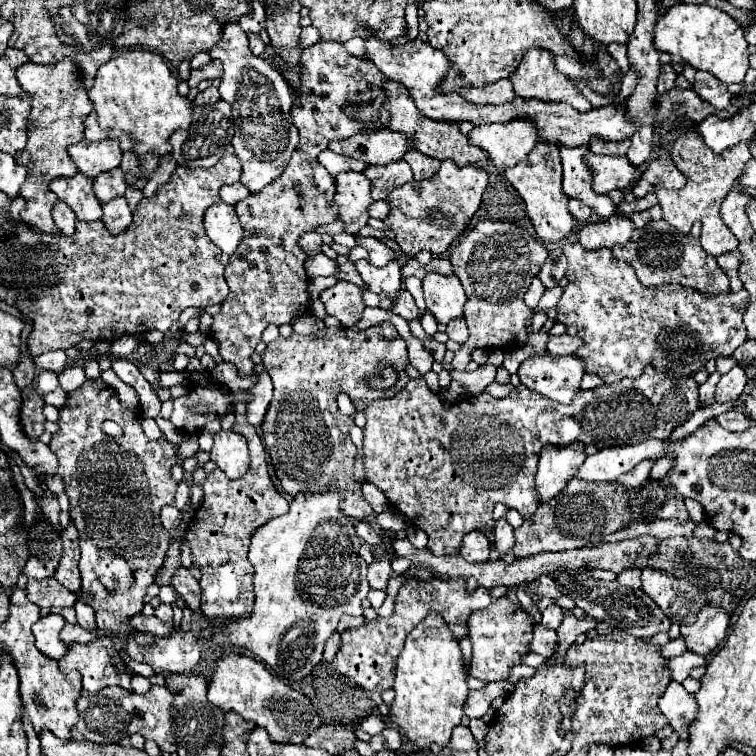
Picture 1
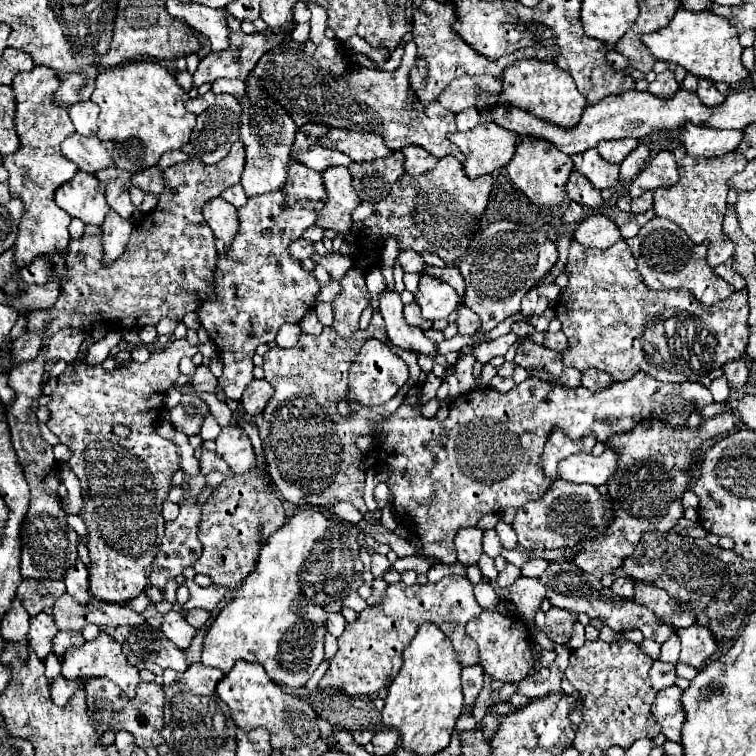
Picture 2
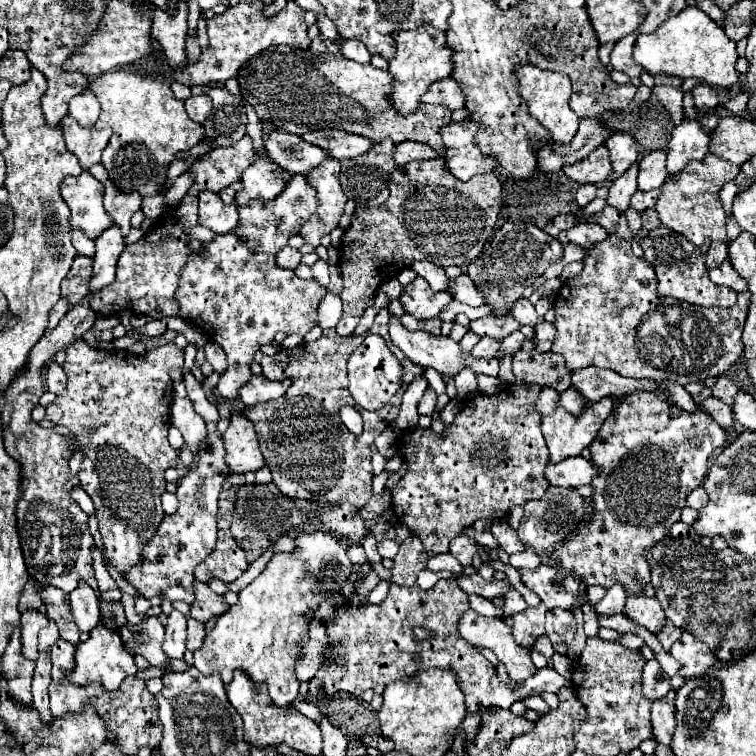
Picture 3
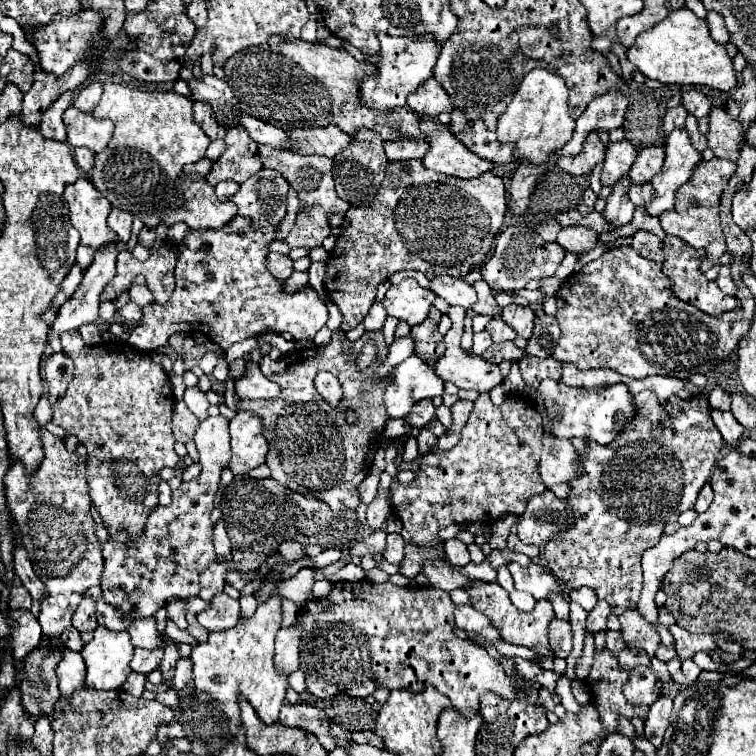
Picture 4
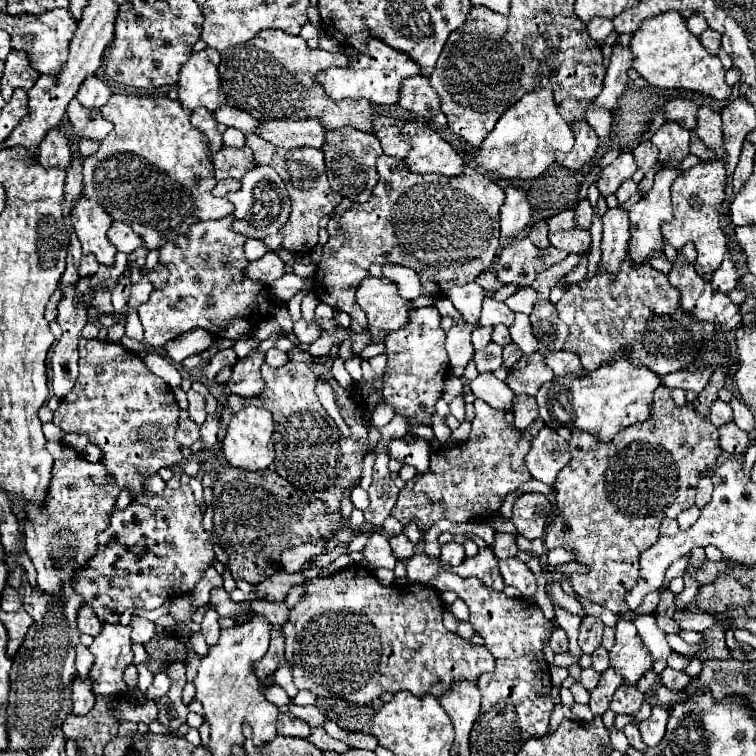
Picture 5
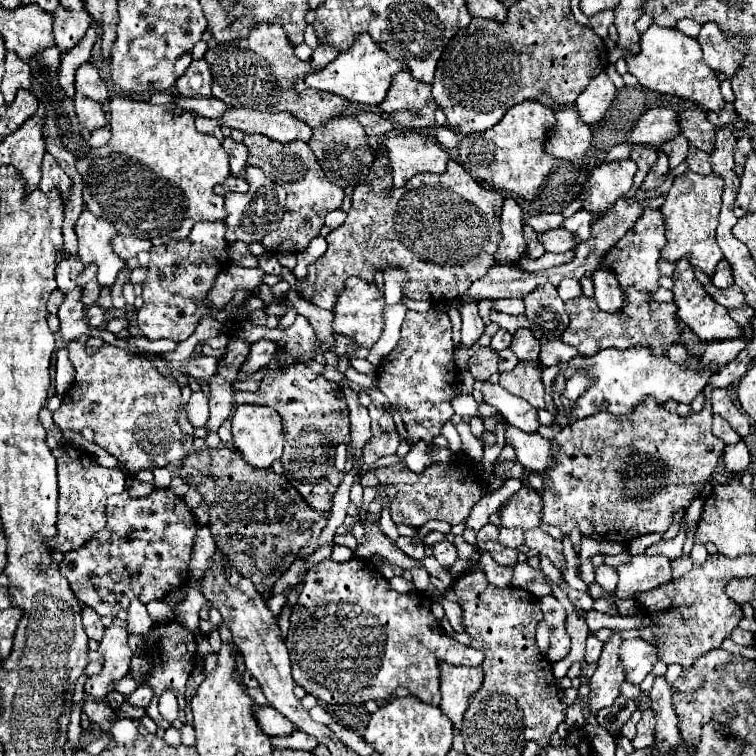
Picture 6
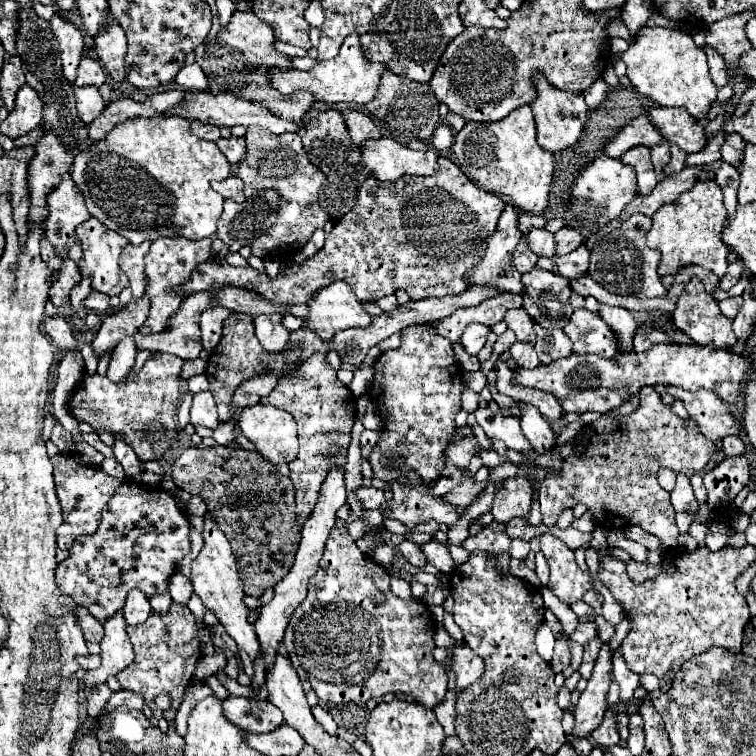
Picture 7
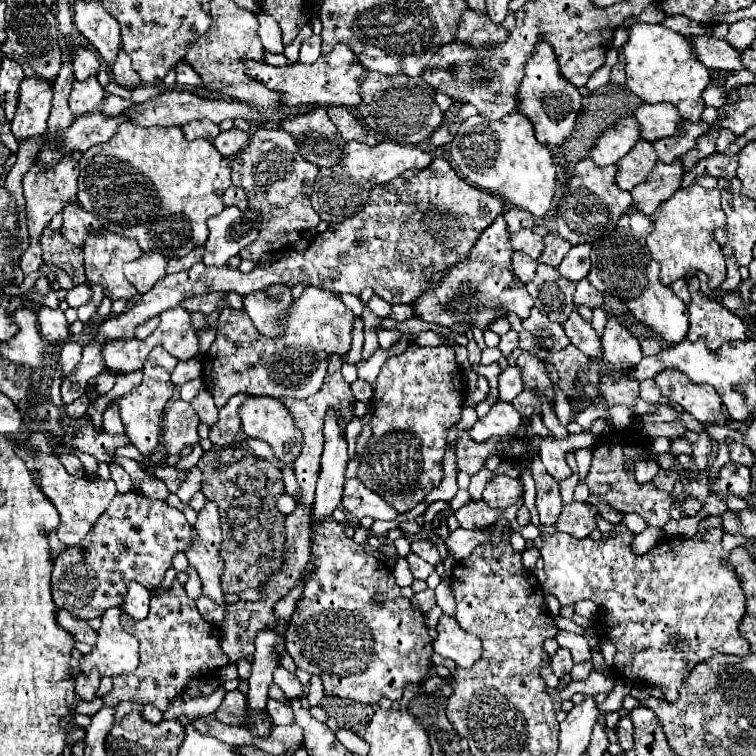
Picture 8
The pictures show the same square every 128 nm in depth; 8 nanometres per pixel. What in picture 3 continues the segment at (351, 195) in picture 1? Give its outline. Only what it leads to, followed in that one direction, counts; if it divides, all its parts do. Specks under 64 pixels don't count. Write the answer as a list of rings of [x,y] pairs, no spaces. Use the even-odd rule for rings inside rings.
[[[322,162],[306,178],[318,192],[318,210],[304,224],[304,230],[300,230],[300,234],[308,244],[320,246],[320,238],[340,226],[344,204],[348,200],[340,186],[340,162]]]

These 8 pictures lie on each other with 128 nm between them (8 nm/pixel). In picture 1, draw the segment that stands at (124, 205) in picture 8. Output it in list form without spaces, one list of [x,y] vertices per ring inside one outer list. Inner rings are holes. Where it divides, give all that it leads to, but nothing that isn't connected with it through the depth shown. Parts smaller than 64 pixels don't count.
[[[124,50],[98,68],[88,94],[98,114],[98,124],[112,130],[110,136],[120,140],[122,150],[130,150],[136,156],[144,156],[146,152],[168,154],[172,148],[168,138],[178,128],[192,124],[192,102],[176,92],[176,84],[178,78],[170,74],[156,52]],[[224,202],[212,204],[204,214],[204,228],[208,238],[228,256],[236,252],[244,238],[244,230],[238,222],[238,216],[234,212],[234,206],[228,206]]]

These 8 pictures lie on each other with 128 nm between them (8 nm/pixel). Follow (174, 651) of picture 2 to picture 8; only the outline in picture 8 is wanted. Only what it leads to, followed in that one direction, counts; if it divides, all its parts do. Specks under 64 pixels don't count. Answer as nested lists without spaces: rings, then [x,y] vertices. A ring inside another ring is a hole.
[[[132,582],[132,586],[128,586],[128,594],[126,594],[126,598],[124,598],[124,612],[126,612],[132,620],[136,620],[136,622],[144,620],[144,618],[148,616],[150,596],[152,596],[152,594],[150,594],[148,588],[140,586],[138,582]]]

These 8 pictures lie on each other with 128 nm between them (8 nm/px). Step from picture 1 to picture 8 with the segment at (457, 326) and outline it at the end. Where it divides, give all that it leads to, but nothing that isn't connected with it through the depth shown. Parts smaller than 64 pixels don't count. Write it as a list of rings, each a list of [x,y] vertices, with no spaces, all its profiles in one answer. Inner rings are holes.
[[[514,330],[506,332],[506,334],[500,338],[500,344],[498,344],[498,348],[502,350],[504,356],[508,356],[516,346],[518,346],[518,334],[516,334]]]

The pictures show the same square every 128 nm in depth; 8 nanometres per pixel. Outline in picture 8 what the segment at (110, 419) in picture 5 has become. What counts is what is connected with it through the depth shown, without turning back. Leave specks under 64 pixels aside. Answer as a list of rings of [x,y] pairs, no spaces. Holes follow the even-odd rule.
[[[42,306],[38,310],[38,326],[40,332],[44,336],[44,340],[48,340],[50,344],[64,344],[68,342],[68,322],[64,312],[58,310],[50,310],[46,306]],[[156,346],[144,362],[144,380],[142,380],[142,384],[136,390],[132,390],[130,394],[114,400],[114,404],[120,410],[120,418],[122,418],[122,424],[126,428],[126,436],[130,438],[130,444],[134,444],[144,456],[154,454],[158,444],[160,444],[162,414],[164,414],[164,408],[166,408],[168,400],[174,394],[174,384],[170,382],[170,374],[176,368],[176,364],[178,364],[178,360],[172,354],[168,354],[164,348]]]

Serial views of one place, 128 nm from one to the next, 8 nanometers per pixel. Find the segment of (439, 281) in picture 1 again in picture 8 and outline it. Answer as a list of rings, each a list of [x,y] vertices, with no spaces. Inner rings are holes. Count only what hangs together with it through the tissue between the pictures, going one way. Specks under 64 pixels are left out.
[[[304,288],[302,296],[290,308],[286,322],[288,330],[284,338],[264,338],[260,332],[254,330],[252,320],[246,316],[244,310],[224,308],[218,318],[216,340],[212,342],[208,354],[202,358],[202,380],[206,388],[212,392],[216,406],[222,408],[234,394],[246,392],[252,396],[274,396],[274,398],[308,398],[316,390],[320,390],[326,374],[326,354],[346,354],[352,342],[352,328],[354,328],[354,312],[344,306],[340,294],[320,288]]]

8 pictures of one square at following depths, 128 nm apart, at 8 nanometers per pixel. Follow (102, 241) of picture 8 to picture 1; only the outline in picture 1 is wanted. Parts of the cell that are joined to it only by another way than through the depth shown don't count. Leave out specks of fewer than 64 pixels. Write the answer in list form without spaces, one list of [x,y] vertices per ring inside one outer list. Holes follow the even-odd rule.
[[[78,172],[72,178],[54,178],[50,190],[74,210],[78,220],[92,222],[102,218],[102,204],[92,194],[92,182],[92,178]]]

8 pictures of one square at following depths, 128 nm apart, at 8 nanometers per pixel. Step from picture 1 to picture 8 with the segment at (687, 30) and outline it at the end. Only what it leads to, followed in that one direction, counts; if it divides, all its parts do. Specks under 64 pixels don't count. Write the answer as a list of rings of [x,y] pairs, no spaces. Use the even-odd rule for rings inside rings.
[[[632,24],[628,28],[628,42],[624,44],[626,56],[626,86],[640,96],[648,104],[670,102],[674,104],[680,114],[690,122],[700,122],[700,114],[704,110],[702,92],[708,88],[710,74],[708,68],[696,58],[692,42],[668,30],[660,24]]]

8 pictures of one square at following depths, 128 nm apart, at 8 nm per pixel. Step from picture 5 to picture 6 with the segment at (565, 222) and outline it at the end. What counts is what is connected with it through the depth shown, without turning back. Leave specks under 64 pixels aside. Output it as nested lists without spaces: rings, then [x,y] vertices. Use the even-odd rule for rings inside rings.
[[[536,214],[532,218],[528,218],[528,226],[532,226],[536,232],[546,232],[552,228],[560,228],[564,222],[562,214]]]

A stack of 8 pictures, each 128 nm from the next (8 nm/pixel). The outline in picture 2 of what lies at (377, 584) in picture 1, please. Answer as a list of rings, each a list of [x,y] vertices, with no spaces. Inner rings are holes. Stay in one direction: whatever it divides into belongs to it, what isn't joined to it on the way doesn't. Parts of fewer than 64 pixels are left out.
[[[372,554],[372,574],[374,578],[382,578],[384,572],[390,568],[390,562],[382,554]]]

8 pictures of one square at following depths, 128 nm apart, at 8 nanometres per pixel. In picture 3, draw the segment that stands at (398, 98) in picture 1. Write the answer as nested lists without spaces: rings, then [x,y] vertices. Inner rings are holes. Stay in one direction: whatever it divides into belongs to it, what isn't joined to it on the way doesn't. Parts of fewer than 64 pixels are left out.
[[[270,46],[268,50],[262,50],[252,58],[252,62],[246,62],[244,68],[240,68],[238,74],[240,90],[246,102],[250,102],[256,110],[256,114],[262,120],[274,122],[278,128],[284,128],[290,134],[302,136],[312,130],[324,130],[324,128],[336,128],[344,132],[356,132],[360,136],[370,138],[372,142],[382,142],[390,138],[394,144],[414,140],[414,142],[424,142],[428,144],[438,156],[444,156],[448,150],[442,146],[438,130],[450,122],[450,110],[440,106],[440,104],[426,104],[420,106],[416,114],[402,116],[394,106],[392,106],[392,88],[394,88],[394,78],[388,70],[378,70],[372,64],[358,64],[354,60],[344,58],[342,54],[320,54],[314,56],[308,50],[298,50],[292,46]]]

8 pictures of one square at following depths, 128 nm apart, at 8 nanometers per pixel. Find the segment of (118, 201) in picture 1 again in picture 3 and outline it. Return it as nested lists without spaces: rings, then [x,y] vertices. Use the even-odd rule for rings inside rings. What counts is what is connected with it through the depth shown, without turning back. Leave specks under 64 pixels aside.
[[[112,224],[96,238],[96,254],[94,254],[94,274],[90,280],[90,290],[100,290],[114,280],[116,262],[124,250],[124,236],[120,226]]]

